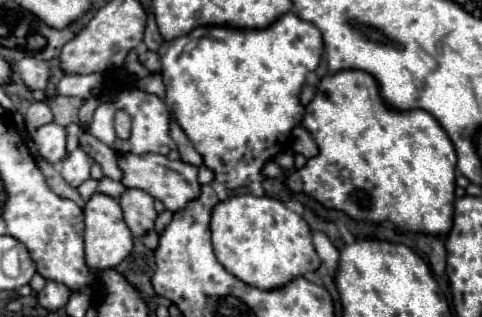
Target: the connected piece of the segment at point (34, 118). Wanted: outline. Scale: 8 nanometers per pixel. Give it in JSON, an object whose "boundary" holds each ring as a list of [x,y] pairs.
{"boundary":[[[38,101],[38,103],[30,103],[30,107],[26,109],[26,115],[24,115],[24,121],[30,129],[38,129],[46,123],[52,123],[54,115],[52,115],[52,109],[48,107],[48,103]]]}

